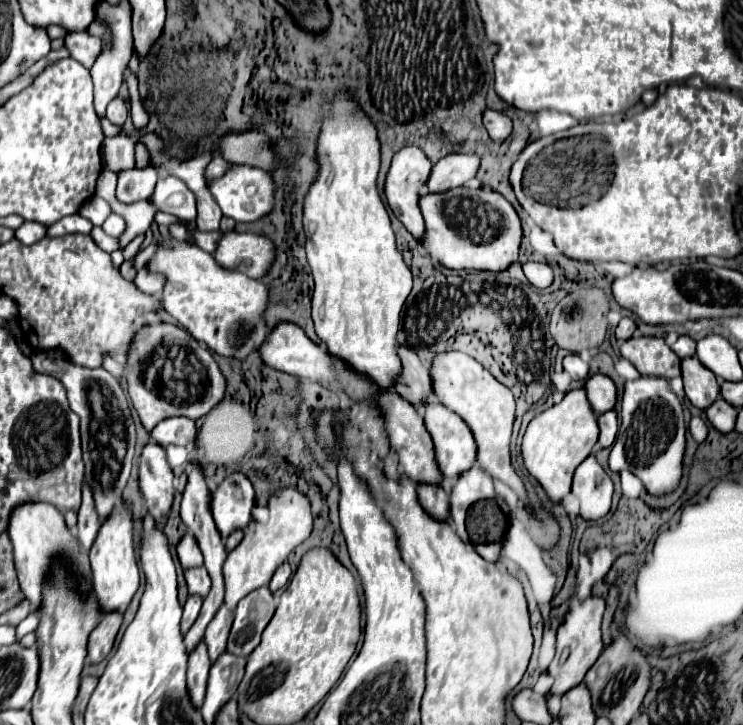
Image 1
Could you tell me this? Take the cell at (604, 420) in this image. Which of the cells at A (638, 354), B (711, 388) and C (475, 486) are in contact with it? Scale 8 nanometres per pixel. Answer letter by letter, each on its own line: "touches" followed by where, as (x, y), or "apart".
A: apart
B: apart
C: apart

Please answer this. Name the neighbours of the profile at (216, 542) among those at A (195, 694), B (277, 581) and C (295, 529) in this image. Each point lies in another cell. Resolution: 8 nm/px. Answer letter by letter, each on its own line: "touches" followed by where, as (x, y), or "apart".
A: touches (196, 648)
B: apart
C: touches (222, 578)

